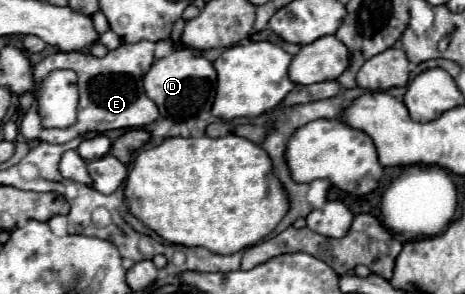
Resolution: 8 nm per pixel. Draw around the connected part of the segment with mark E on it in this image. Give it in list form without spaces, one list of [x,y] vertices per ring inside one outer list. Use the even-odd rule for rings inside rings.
[[[137,42],[137,44],[121,44],[117,50],[107,52],[103,58],[95,58],[85,52],[55,52],[41,60],[33,68],[35,88],[39,90],[41,82],[53,70],[73,70],[77,74],[79,88],[79,104],[77,104],[77,122],[69,128],[43,128],[43,118],[39,116],[37,102],[31,104],[23,122],[21,134],[27,140],[43,140],[49,144],[63,144],[73,140],[75,136],[83,136],[87,132],[107,132],[115,128],[143,128],[159,118],[159,110],[151,98],[147,98],[143,90],[143,76],[153,64],[153,42]]]

